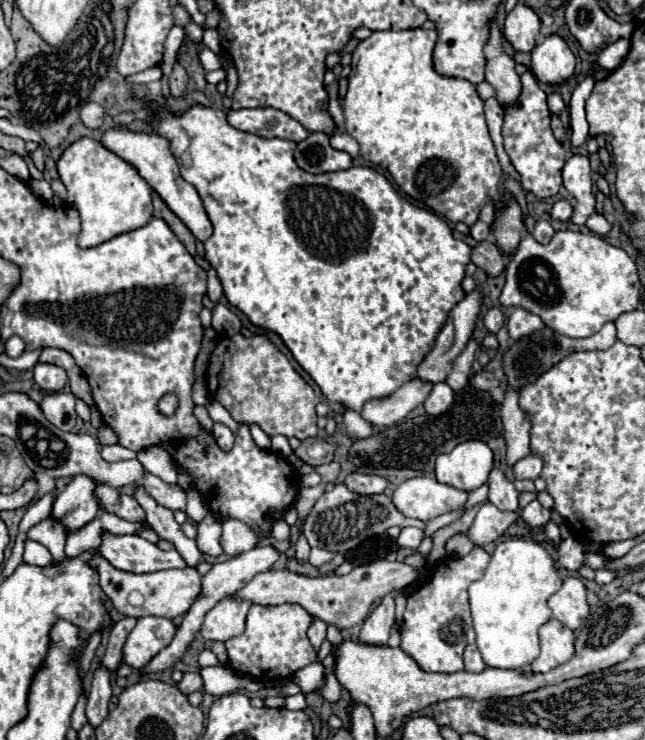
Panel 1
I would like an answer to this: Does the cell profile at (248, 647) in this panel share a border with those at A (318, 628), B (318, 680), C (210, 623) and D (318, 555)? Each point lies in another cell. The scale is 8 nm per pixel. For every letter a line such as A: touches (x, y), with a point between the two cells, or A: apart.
A: touches (309, 639)
B: touches (302, 667)
C: touches (244, 628)
D: apart

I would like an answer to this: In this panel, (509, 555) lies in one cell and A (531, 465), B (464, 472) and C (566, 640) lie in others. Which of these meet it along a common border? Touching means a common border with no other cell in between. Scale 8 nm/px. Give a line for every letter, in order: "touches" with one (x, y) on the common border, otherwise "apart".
A: apart
B: apart
C: touches (538, 641)

